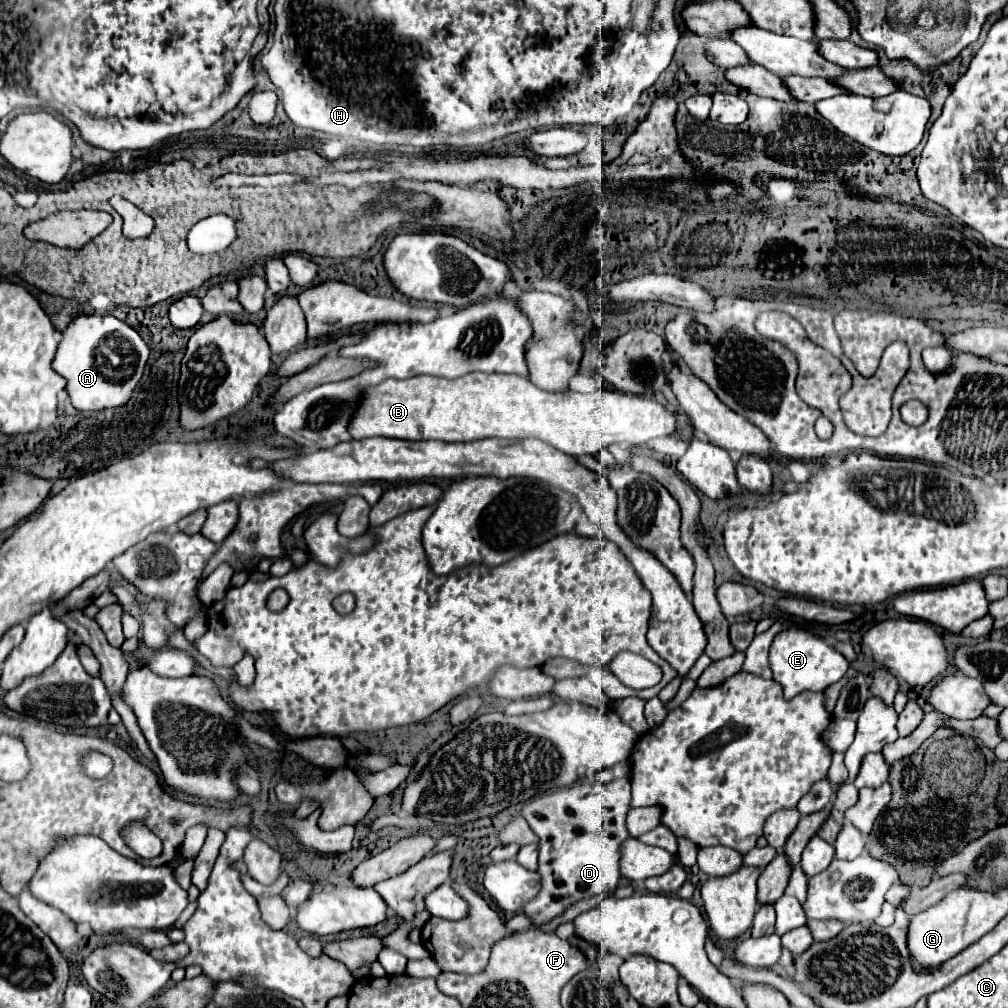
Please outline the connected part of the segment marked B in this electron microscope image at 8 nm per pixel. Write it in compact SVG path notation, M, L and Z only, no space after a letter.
M471 373L459 379L435 379L419 375L407 381L387 379L371 395L367 395L367 403L363 403L363 411L355 415L355 423L351 423L351 437L365 439L365 437L391 437L391 439L405 439L405 441L421 441L421 439L437 439L445 443L459 443L459 441L477 441L487 437L499 439L527 439L535 437L541 439L555 449L571 455L597 455L601 449L609 445L623 445L623 447L641 447L651 439L665 437L677 433L677 415L667 411L659 401L651 395L633 395L623 391L593 391L593 393L577 393L577 391L563 391L563 393L549 393L531 383L529 377L521 375L505 375L505 373Z

